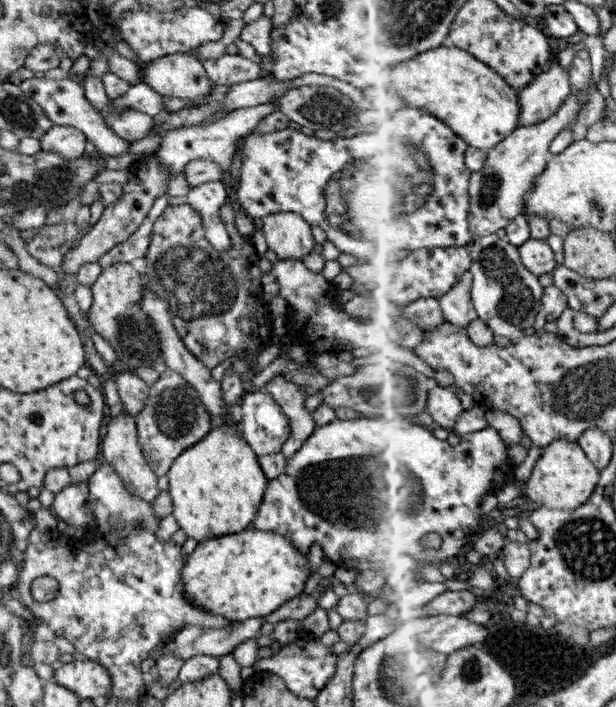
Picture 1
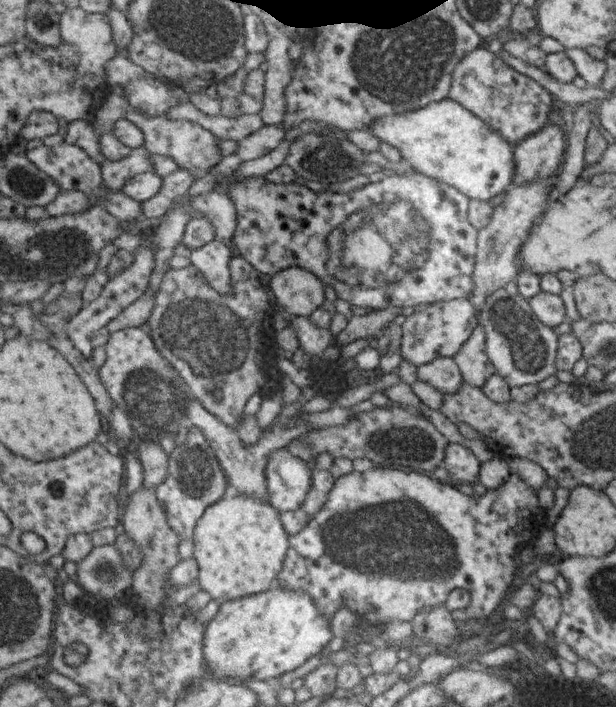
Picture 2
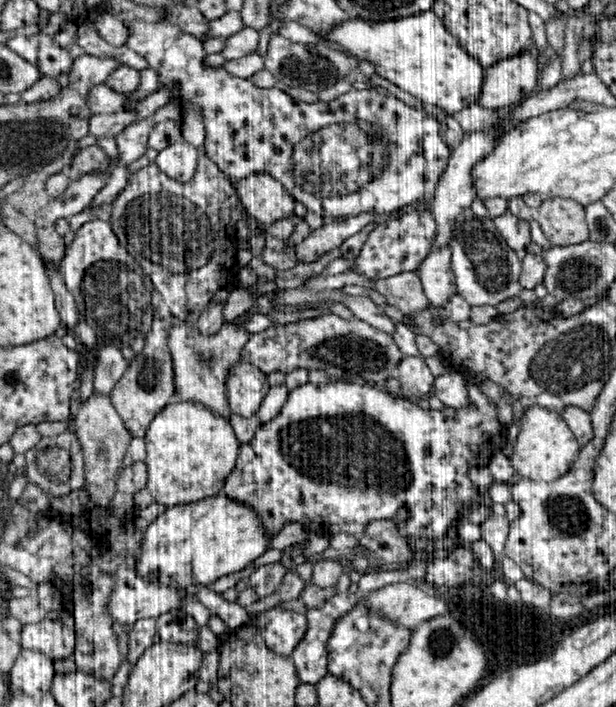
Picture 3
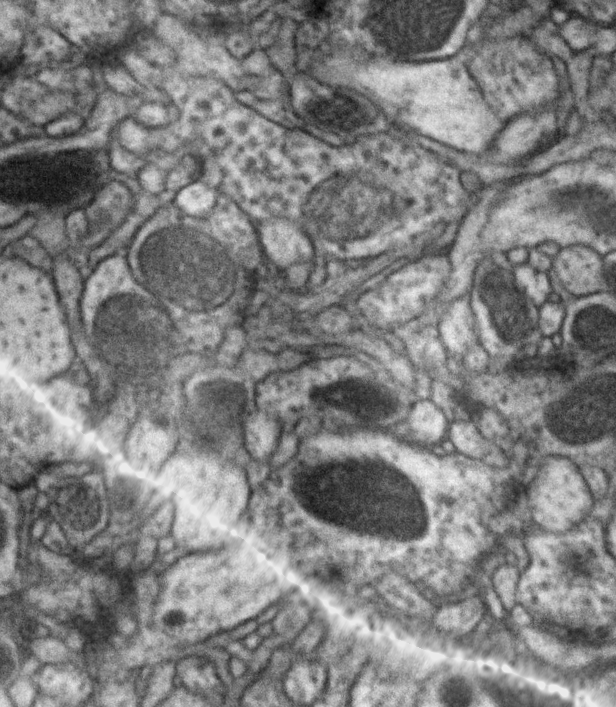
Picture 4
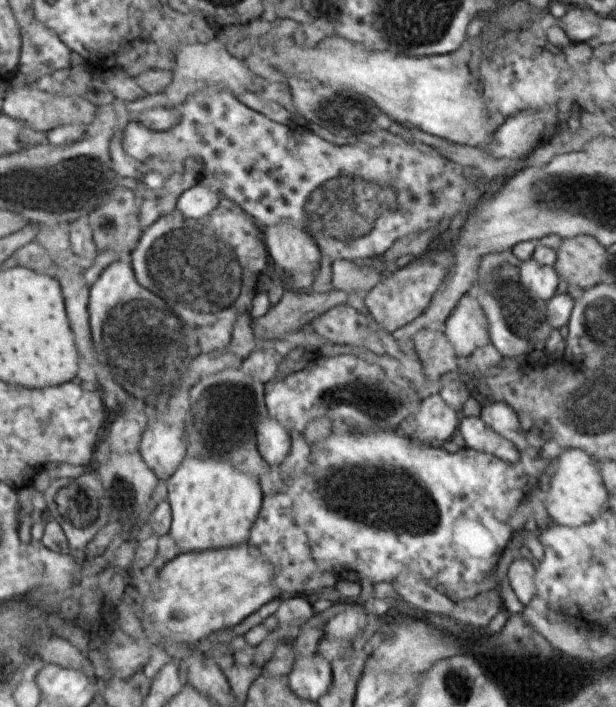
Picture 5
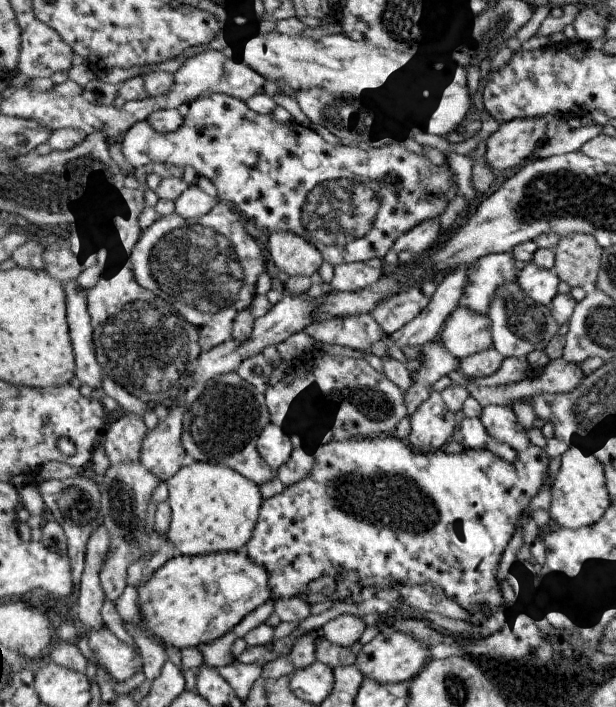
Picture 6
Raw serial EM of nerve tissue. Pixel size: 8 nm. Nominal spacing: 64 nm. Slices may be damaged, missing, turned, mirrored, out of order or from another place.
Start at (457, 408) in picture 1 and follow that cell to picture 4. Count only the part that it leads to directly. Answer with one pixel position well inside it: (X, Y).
(428, 424)

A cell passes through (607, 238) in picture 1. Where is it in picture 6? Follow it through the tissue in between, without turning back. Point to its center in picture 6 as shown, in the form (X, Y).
(579, 257)

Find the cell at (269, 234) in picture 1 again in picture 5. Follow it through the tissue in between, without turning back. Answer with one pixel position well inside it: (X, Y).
(291, 251)

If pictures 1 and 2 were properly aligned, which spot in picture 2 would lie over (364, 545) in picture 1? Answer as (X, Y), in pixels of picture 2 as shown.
(390, 591)

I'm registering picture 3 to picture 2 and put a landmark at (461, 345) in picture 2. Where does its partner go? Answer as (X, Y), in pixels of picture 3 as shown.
(425, 258)

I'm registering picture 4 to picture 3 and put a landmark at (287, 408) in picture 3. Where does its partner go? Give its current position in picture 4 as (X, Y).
(300, 449)

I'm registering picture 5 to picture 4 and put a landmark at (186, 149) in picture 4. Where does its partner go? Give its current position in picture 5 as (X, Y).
(188, 152)

